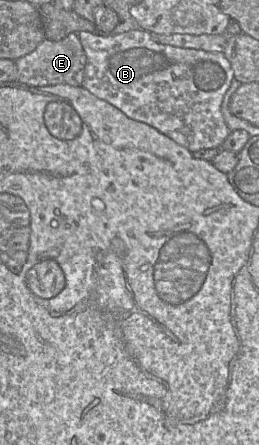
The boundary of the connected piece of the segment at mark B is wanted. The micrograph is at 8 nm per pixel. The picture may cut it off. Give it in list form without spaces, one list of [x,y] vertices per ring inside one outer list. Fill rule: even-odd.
[[[132,29],[114,36],[81,31],[78,36],[86,54],[84,88],[117,107],[129,118],[156,128],[191,153],[200,149],[220,149],[231,133],[223,118],[221,104],[234,78],[232,66],[223,52],[164,45],[143,29]]]

